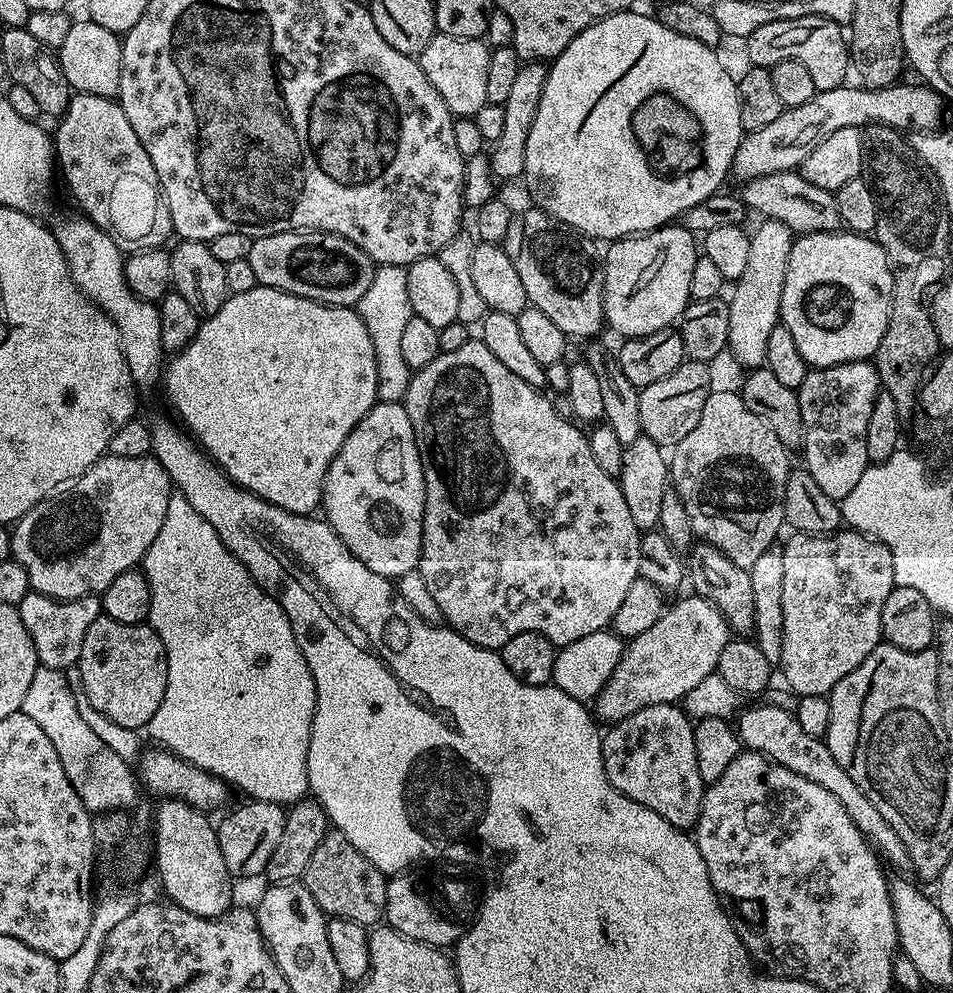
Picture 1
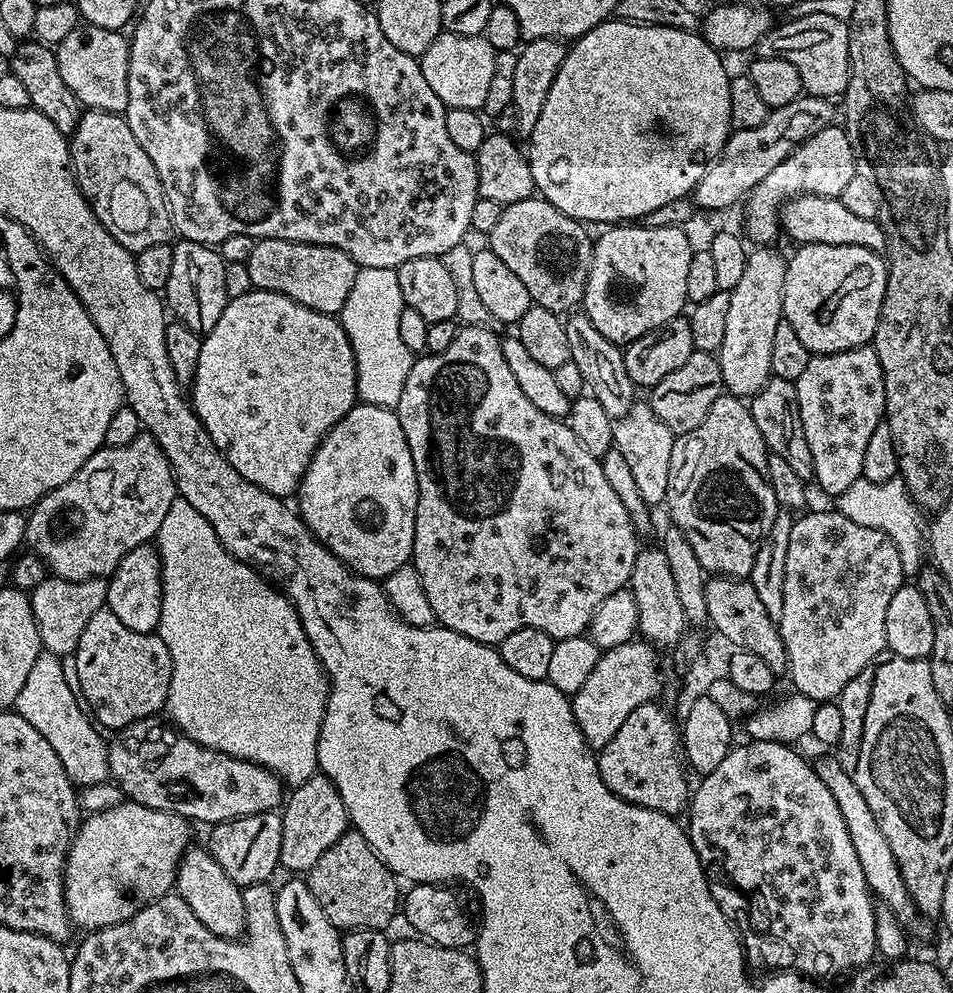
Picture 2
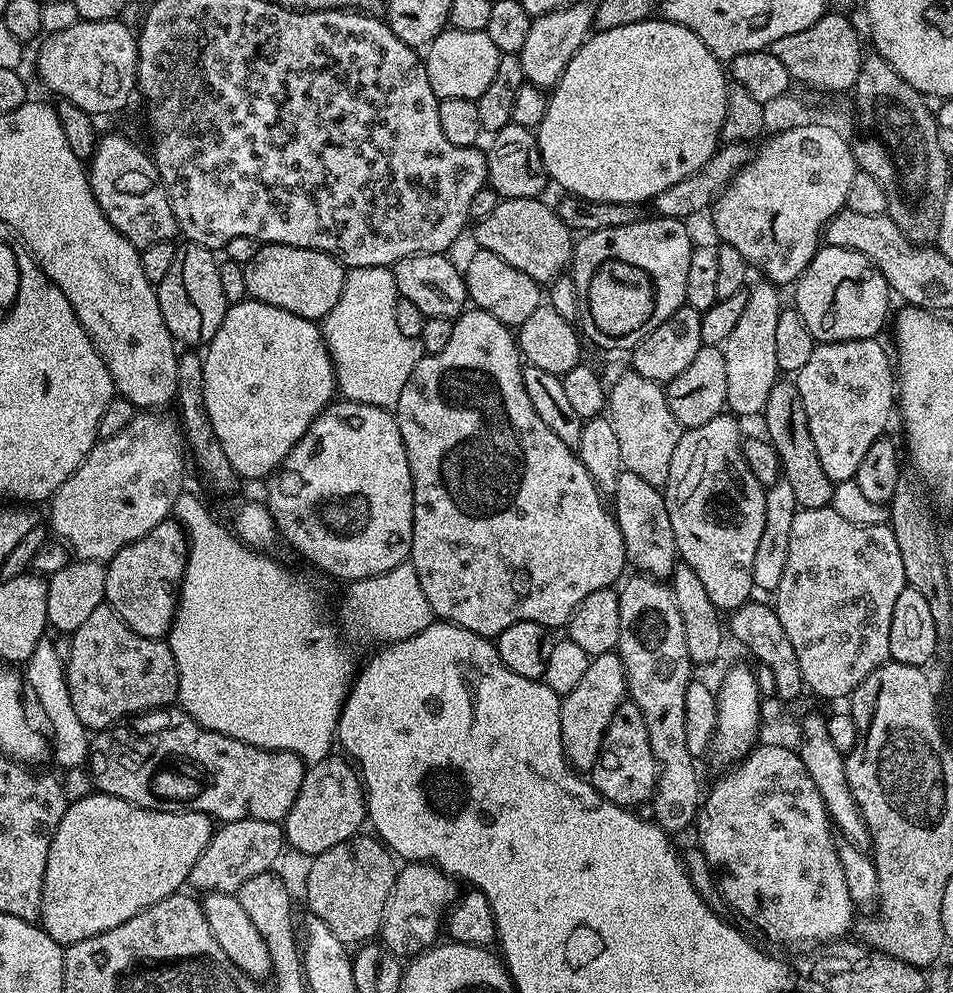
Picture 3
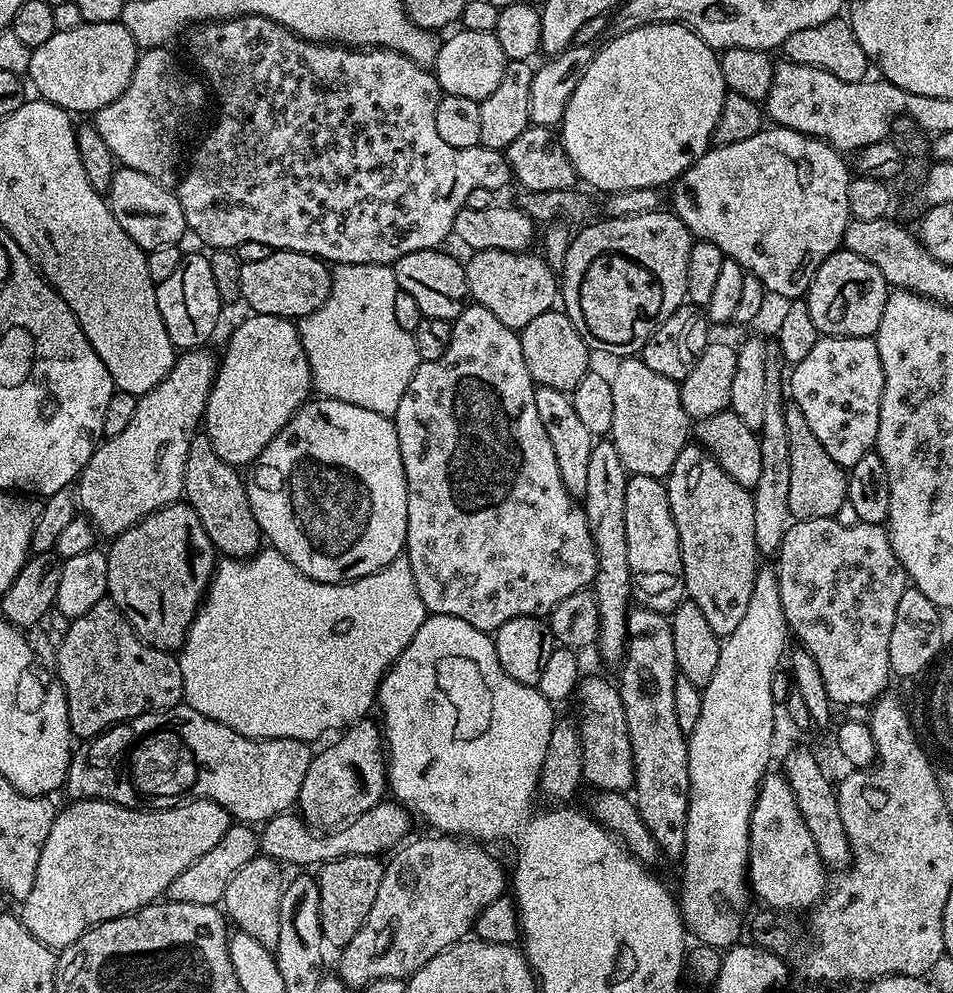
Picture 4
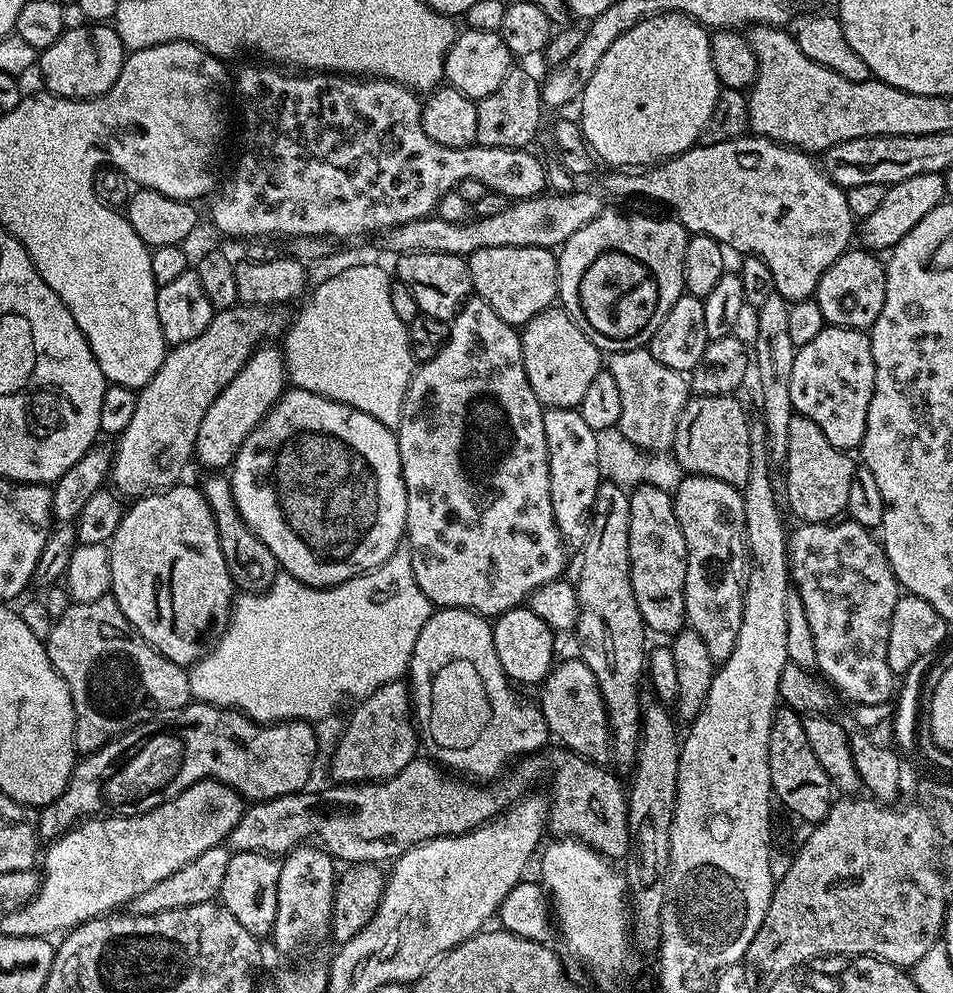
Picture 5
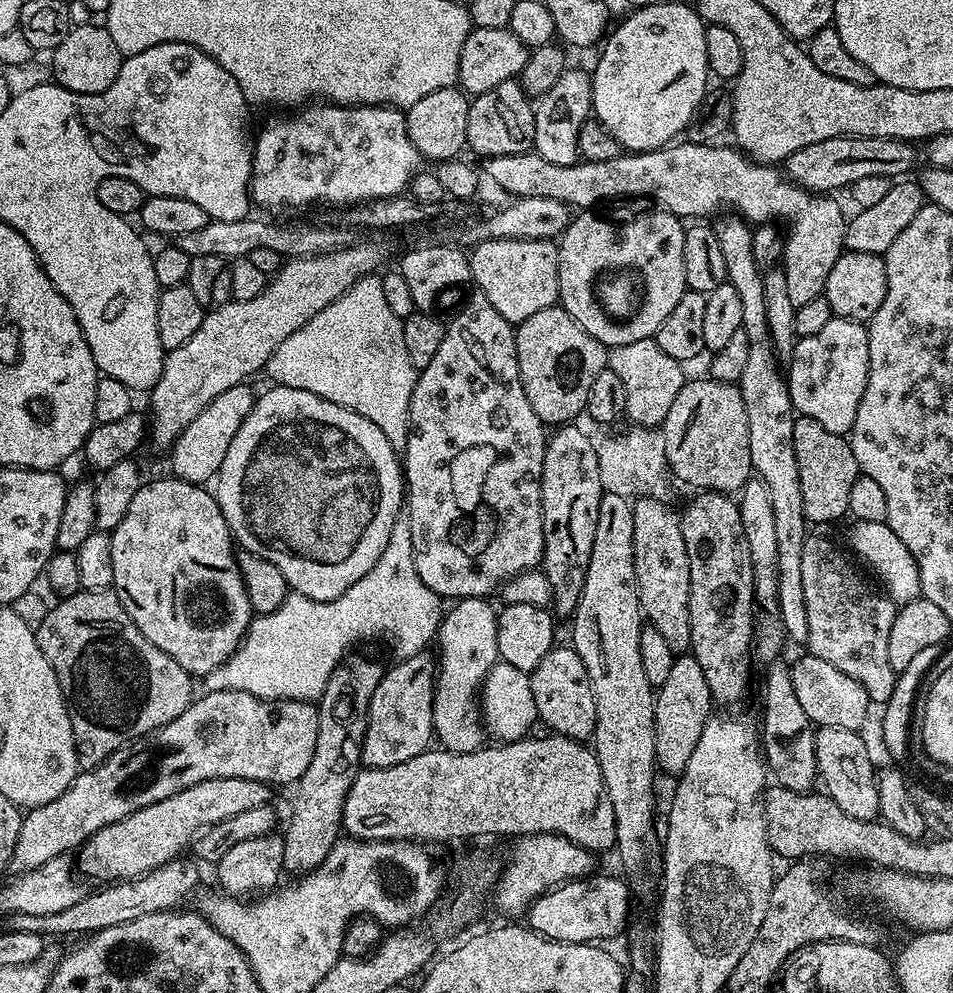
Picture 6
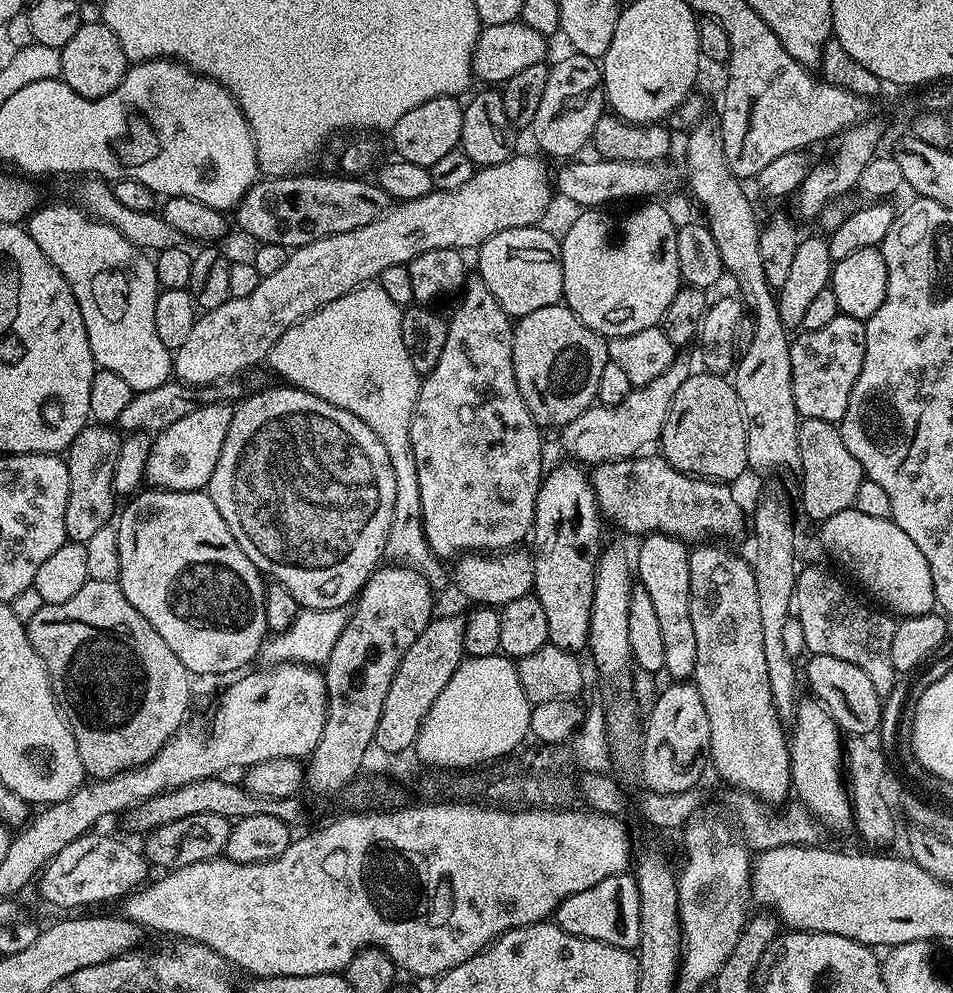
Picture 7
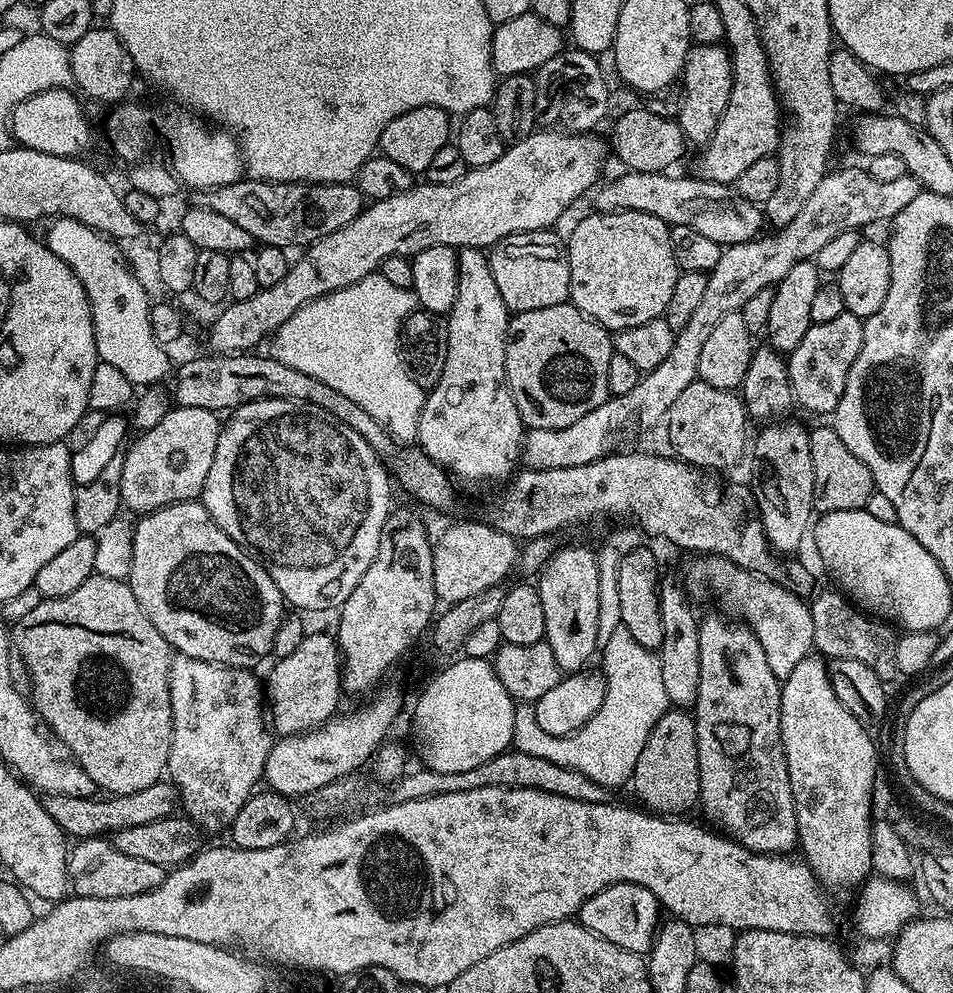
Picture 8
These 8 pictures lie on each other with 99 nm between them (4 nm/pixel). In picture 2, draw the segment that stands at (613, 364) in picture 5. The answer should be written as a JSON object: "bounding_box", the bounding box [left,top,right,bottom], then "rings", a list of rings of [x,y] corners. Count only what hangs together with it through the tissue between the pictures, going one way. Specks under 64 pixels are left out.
{"bounding_box":[612,402,673,506],"rings":[[[635,402],[625,416],[612,425],[612,443],[633,471],[638,492],[649,506],[658,503],[661,505],[667,499],[673,439],[673,432],[666,426],[666,422],[662,422],[662,418],[658,418],[658,414],[654,414],[652,405],[648,402]]]}

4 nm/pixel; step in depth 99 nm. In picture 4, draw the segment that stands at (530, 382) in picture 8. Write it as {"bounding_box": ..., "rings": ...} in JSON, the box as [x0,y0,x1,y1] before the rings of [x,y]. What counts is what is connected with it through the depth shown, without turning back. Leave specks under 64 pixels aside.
{"bounding_box":[518,310,590,393],"rings":[[[553,310],[546,314],[538,314],[538,318],[526,322],[526,326],[519,329],[518,335],[522,342],[522,358],[526,358],[526,370],[530,370],[533,384],[550,386],[554,390],[571,393],[572,388],[578,386],[578,382],[582,382],[584,375],[589,372],[590,349],[588,344],[582,338],[582,334],[578,334],[578,330],[574,330],[574,322],[570,322],[570,318],[564,311]]]}

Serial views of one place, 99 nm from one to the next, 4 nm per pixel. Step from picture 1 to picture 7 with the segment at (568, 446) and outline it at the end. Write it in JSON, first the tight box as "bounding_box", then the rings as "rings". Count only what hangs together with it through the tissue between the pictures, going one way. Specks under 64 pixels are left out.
{"bounding_box":[410,278,546,562],"rings":[[[479,278],[469,279],[465,283],[460,298],[456,313],[448,320],[448,337],[446,346],[442,349],[442,358],[438,358],[436,369],[420,381],[418,402],[414,406],[414,414],[410,422],[410,442],[414,450],[414,462],[418,466],[418,494],[420,495],[418,510],[422,514],[424,537],[433,554],[439,556],[444,562],[448,562],[448,559],[451,561],[461,554],[495,554],[523,545],[529,539],[532,526],[536,523],[536,495],[540,489],[540,481],[546,472],[544,444],[540,441],[541,425],[537,424],[530,410],[526,410],[526,402],[522,402],[522,394],[514,378],[513,321],[504,313],[502,306],[494,298],[494,294],[490,294],[490,290]]]}

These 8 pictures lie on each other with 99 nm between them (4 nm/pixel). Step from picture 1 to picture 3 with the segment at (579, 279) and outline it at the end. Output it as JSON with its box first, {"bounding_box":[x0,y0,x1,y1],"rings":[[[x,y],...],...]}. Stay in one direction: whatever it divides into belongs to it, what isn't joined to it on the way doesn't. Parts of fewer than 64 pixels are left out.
{"bounding_box":[475,198,574,286],"rings":[[[510,198],[501,199],[498,206],[494,206],[491,214],[486,218],[475,221],[477,249],[485,248],[490,254],[498,254],[502,262],[510,262],[522,274],[530,274],[536,283],[541,286],[548,286],[552,280],[569,271],[572,262],[572,249],[574,247],[574,232],[563,224],[557,209],[551,204],[543,204],[540,198]]]}

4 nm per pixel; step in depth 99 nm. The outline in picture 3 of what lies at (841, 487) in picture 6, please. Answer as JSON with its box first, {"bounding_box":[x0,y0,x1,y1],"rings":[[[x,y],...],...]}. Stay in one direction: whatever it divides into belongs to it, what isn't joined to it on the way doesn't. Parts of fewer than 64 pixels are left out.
{"bounding_box":[762,378,834,508],"rings":[[[780,378],[777,379],[776,385],[770,390],[770,394],[766,398],[766,406],[764,407],[764,411],[762,413],[762,421],[764,420],[764,428],[768,433],[766,433],[766,439],[769,444],[772,445],[772,449],[776,451],[776,456],[780,460],[780,470],[782,473],[782,479],[786,482],[790,482],[790,487],[794,489],[794,498],[796,499],[797,505],[800,508],[827,508],[832,503],[832,489],[834,487],[834,483],[831,478],[827,476],[826,472],[822,470],[822,464],[819,462],[818,458],[818,450],[814,450],[814,438],[810,438],[810,422],[806,422],[806,406],[802,406],[802,394],[798,394],[798,390],[796,389],[795,383],[791,379],[788,378]]]}

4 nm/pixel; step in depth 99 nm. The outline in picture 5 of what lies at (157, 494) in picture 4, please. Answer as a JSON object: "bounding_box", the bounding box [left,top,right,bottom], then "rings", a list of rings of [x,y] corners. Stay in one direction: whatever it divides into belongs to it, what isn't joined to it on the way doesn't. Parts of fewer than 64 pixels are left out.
{"bounding_box":[110,306,286,498],"rings":[[[237,306],[235,308],[222,308],[213,315],[212,321],[206,326],[202,334],[188,342],[182,342],[176,347],[169,347],[164,354],[162,366],[158,366],[158,374],[150,378],[150,382],[136,392],[136,405],[134,418],[130,426],[121,432],[114,444],[110,484],[121,497],[139,498],[149,496],[151,492],[162,492],[172,487],[181,479],[188,459],[193,459],[198,438],[198,426],[202,426],[202,418],[206,418],[206,410],[230,386],[232,379],[246,366],[246,362],[256,353],[271,336],[279,337],[285,331],[286,319],[283,311],[275,307],[254,308],[251,306]]]}

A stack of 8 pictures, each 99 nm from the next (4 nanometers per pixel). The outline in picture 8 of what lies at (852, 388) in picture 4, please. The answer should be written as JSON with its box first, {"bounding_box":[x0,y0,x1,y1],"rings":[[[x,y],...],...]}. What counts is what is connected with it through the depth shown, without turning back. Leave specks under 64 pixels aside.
{"bounding_box":[786,310,864,416],"rings":[[[847,310],[831,322],[812,323],[808,327],[802,342],[798,342],[786,356],[792,395],[797,405],[801,404],[806,411],[817,412],[820,416],[835,413],[846,390],[846,378],[850,378],[850,366],[854,366],[854,358],[858,358],[858,350],[862,350],[863,333],[864,320]]]}

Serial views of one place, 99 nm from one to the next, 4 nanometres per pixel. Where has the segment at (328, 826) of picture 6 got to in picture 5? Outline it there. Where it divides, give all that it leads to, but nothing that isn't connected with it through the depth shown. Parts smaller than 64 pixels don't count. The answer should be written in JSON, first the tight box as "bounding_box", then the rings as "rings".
{"bounding_box":[270,842,338,952],"rings":[[[309,842],[293,848],[280,860],[278,914],[274,918],[270,943],[280,952],[296,952],[329,933],[332,899],[336,893],[338,864],[329,852]]]}

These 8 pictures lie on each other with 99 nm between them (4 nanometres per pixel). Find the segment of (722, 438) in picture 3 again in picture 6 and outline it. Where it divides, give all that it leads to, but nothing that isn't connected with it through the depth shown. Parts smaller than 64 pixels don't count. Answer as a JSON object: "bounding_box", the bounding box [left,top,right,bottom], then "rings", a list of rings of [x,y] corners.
{"bounding_box":[680,491,758,705],"rings":[[[701,491],[688,504],[688,509],[680,516],[682,526],[682,542],[686,542],[686,558],[690,558],[690,638],[692,646],[690,655],[702,666],[702,674],[706,674],[706,686],[710,686],[710,694],[717,705],[736,704],[748,692],[748,679],[752,676],[752,660],[754,661],[754,617],[758,612],[756,603],[756,591],[754,590],[754,574],[752,573],[752,559],[748,543],[742,530],[742,518],[740,517],[740,505],[731,495],[723,492]]]}

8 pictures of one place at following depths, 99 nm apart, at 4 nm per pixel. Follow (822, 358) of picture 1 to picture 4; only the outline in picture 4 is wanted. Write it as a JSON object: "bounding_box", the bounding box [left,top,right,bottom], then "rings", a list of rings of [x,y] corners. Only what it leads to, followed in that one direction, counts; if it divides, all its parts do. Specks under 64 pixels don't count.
{"bounding_box":[806,254,890,336],"rings":[[[837,254],[826,258],[826,262],[822,262],[822,266],[818,266],[818,270],[814,274],[814,278],[810,282],[806,293],[806,299],[808,301],[808,309],[810,310],[810,318],[814,318],[814,326],[825,336],[872,336],[874,329],[878,326],[880,321],[880,311],[886,306],[888,301],[888,293],[890,291],[890,286],[885,280],[881,280],[880,271],[878,266],[873,264],[866,264],[862,258],[851,254]]]}

